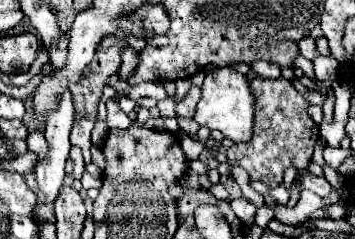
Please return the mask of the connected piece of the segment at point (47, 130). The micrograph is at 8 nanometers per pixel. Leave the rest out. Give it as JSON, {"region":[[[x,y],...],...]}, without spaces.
{"region":[[[64,91],[60,97],[58,97],[58,107],[54,111],[48,113],[46,117],[46,125],[44,125],[44,135],[46,135],[46,141],[48,141],[48,151],[46,155],[38,161],[38,165],[34,167],[34,173],[36,173],[36,183],[38,183],[38,193],[44,195],[44,201],[42,203],[36,203],[34,207],[34,217],[40,217],[48,223],[54,223],[54,199],[58,197],[58,191],[60,187],[64,185],[64,177],[66,177],[66,161],[68,161],[68,151],[70,151],[70,129],[72,129],[72,123],[74,123],[74,105],[72,105],[72,93],[70,91]]]}

